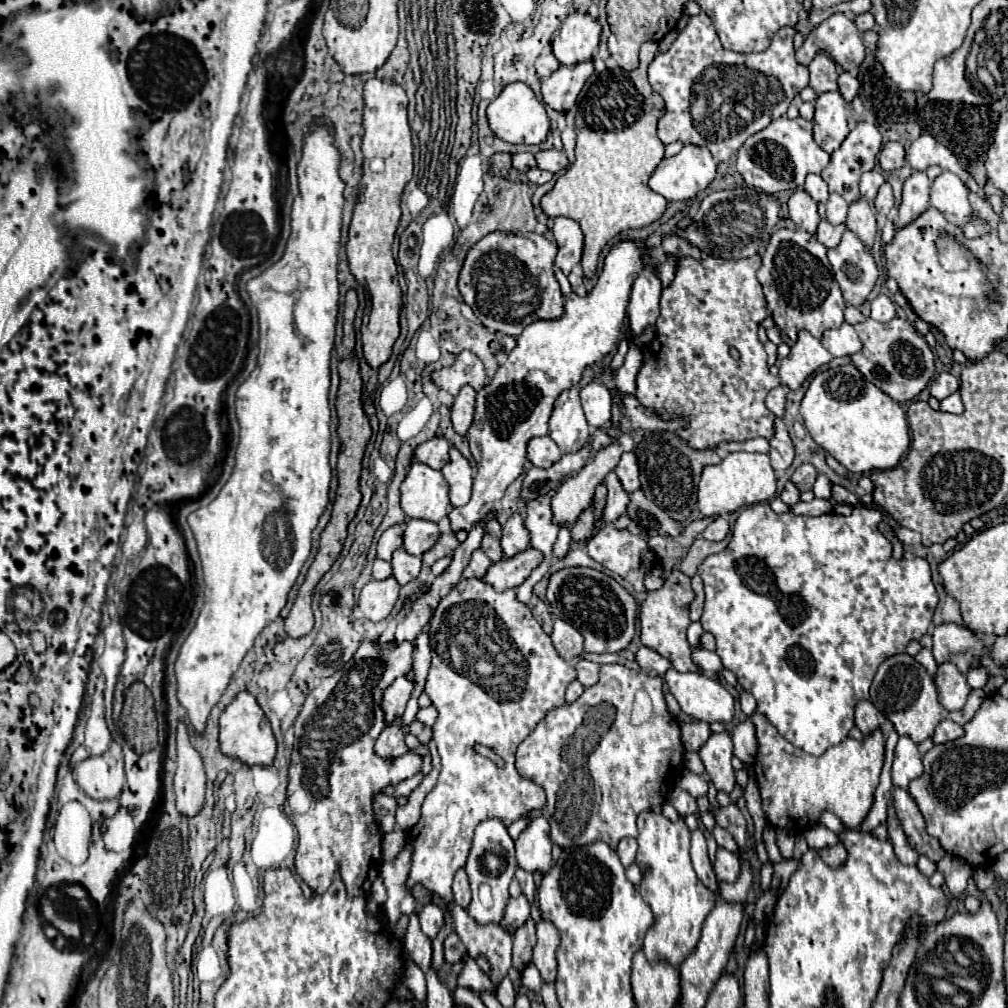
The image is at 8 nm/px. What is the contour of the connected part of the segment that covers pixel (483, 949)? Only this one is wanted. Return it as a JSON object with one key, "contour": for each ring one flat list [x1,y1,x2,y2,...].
{"contour":[[452,905,454,931,462,939,472,959,484,957,490,963,490,979,494,989,502,983,512,967,512,937,498,925,480,925,464,909]]}

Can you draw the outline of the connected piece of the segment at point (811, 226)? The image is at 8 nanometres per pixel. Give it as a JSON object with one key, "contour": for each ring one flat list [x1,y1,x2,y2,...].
{"contour":[[794,191,792,197,788,199,788,213,790,219,802,229,808,231,810,235,816,235,816,227,820,223,820,215,816,209,816,203,806,191]]}

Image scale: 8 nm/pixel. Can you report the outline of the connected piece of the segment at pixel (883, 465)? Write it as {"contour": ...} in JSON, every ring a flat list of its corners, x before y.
{"contour":[[854,365,818,373,802,399,800,413,812,439,852,473,892,469,910,447,910,429,902,407,866,381]]}

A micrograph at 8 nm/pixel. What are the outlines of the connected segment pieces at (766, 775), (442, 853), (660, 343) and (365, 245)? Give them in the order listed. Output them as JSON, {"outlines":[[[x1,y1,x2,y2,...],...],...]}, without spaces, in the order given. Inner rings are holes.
{"outlines":[[[754,713,750,721,756,725,758,739,758,755,754,763,756,781,764,813,774,827,788,829,798,835,814,825,822,811,832,811,850,829,860,827,872,807,874,789,878,787,884,763,884,735,880,729,864,741,846,737,840,745,830,747,820,757,814,757,788,743,764,715]],[[536,549,522,551,512,559,502,559,500,563,490,565,486,575,480,579,460,579,460,583,438,603,432,621,430,621,430,649,432,649,432,665,426,679,424,693,430,697,430,709,418,711,418,721,426,725,434,725,434,741,438,745,438,753,442,757,442,769,436,787,426,795,422,805,422,817,416,827,410,829,408,839,414,847,412,855,412,875,408,879,410,887,421,883,432,893,444,901,453,900,452,882,454,873,464,867,474,827,482,819,502,819,504,825,510,825,518,817,542,809,546,805,544,789,530,779,524,779,516,771,516,747,534,731,534,727,544,719,544,715,556,707,564,705,566,687,576,679,576,671,570,663,566,663,558,651,554,649,550,637,542,631,540,623,532,617,532,611,516,601,514,587,520,587,528,575,542,561,542,553],[474,743,482,743,490,747,496,755,504,759,504,769,496,767,490,759,472,751]],[[712,255,696,261,696,259,680,259,678,269,676,269,676,277,674,281,662,291,662,299,660,299,660,317,656,321,656,335,650,343,650,353,644,353,644,363,638,371,636,377,636,399,640,399,640,403,644,407,652,407,652,411,656,411,656,415,660,415,660,419,684,419,686,427,678,431,680,439,684,439,692,449,696,451,704,451,704,449,716,449,720,443,724,441,748,441,754,437,764,437,764,439,772,439,774,435,774,415,766,409,764,399,768,395,770,389,780,385,780,379,770,375,768,371,768,363,766,363,766,351,764,345,758,341,758,327,760,323,770,317,764,293,762,293,762,285,756,279,756,271,760,265,760,255,748,257,748,259,716,259],[730,351,736,351,738,357,730,357]],[[376,77,368,79,364,85,364,175,360,181,360,197,352,215,346,255,350,273,360,285,366,285,370,293,370,303,364,311,362,323,362,347,364,357,372,369,378,369,390,359,392,347,400,335,398,317,402,307,402,293,396,279,396,263,392,257,392,241,400,223,400,195,406,183,412,179,412,139,406,117,408,97,400,85,380,81],[374,157,382,157,386,169,382,173,372,173,368,163]]]}

